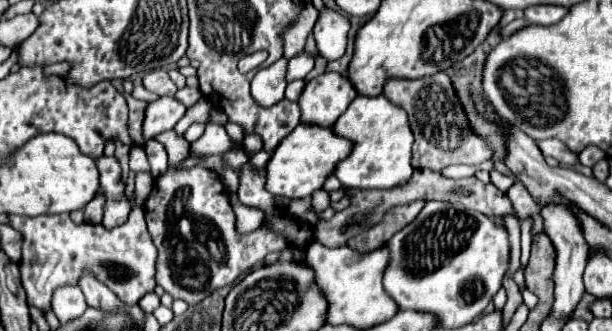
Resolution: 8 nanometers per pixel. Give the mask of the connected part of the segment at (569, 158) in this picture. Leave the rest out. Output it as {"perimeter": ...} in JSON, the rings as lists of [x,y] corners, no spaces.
{"perimeter":[[[548,138],[548,140],[540,140],[538,146],[542,148],[544,156],[552,156],[556,158],[560,164],[576,164],[578,156],[574,156],[574,152],[570,152],[560,140],[556,138]]]}

